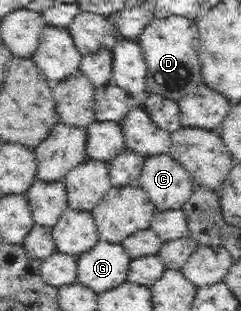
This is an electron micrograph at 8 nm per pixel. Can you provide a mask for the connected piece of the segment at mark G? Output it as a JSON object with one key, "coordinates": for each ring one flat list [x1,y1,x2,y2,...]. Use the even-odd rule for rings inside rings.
{"coordinates":[[98,240,88,252,77,257,77,282,98,294,126,281,130,255,123,245]]}

